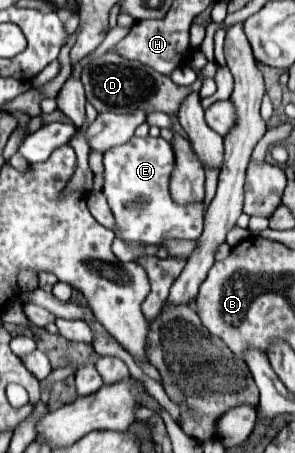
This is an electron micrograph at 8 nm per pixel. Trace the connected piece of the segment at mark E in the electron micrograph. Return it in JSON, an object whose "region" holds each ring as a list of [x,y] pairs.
{"region":[[[133,138],[127,144],[111,148],[105,158],[103,194],[117,220],[117,236],[123,240],[139,240],[159,244],[167,238],[199,238],[204,227],[204,204],[181,208],[171,200],[169,176],[173,172],[173,146],[163,138]]]}

